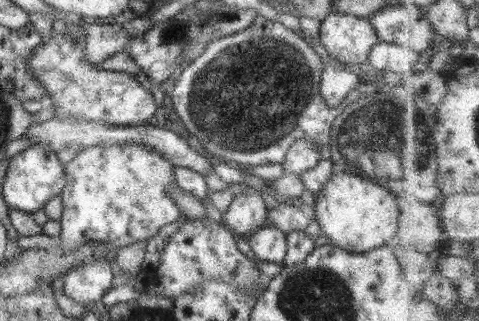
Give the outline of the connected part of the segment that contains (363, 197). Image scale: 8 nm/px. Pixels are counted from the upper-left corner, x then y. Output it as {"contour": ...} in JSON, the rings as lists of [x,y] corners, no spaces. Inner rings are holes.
{"contour":[[[331,173],[330,180],[315,194],[313,219],[334,247],[348,252],[366,252],[388,242],[394,242],[397,230],[397,199],[389,186],[378,186],[370,181],[346,173]]]}

